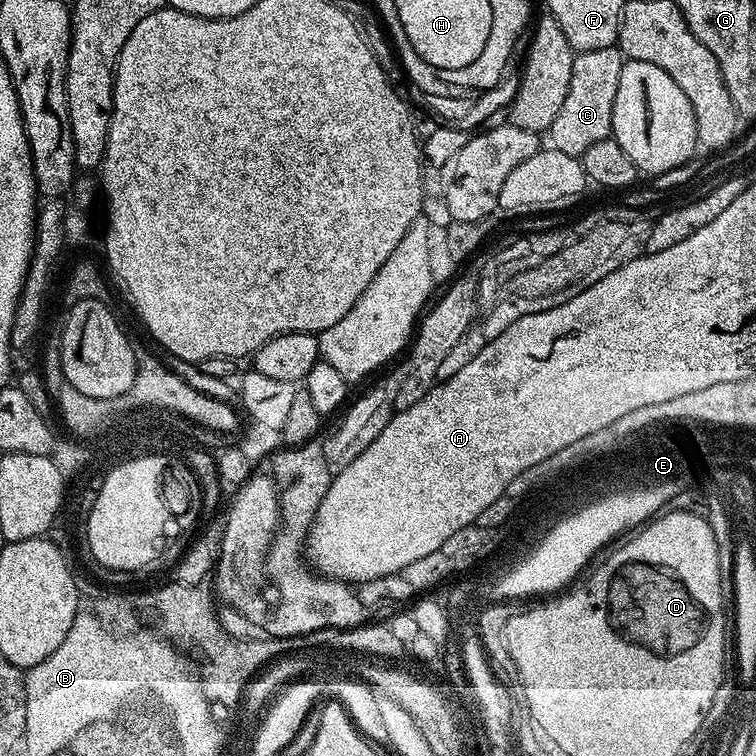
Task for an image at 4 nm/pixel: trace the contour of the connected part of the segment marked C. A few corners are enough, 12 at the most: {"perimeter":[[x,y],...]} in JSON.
{"perimeter":[[619,47],[576,52],[546,136],[580,158],[611,137]]}

